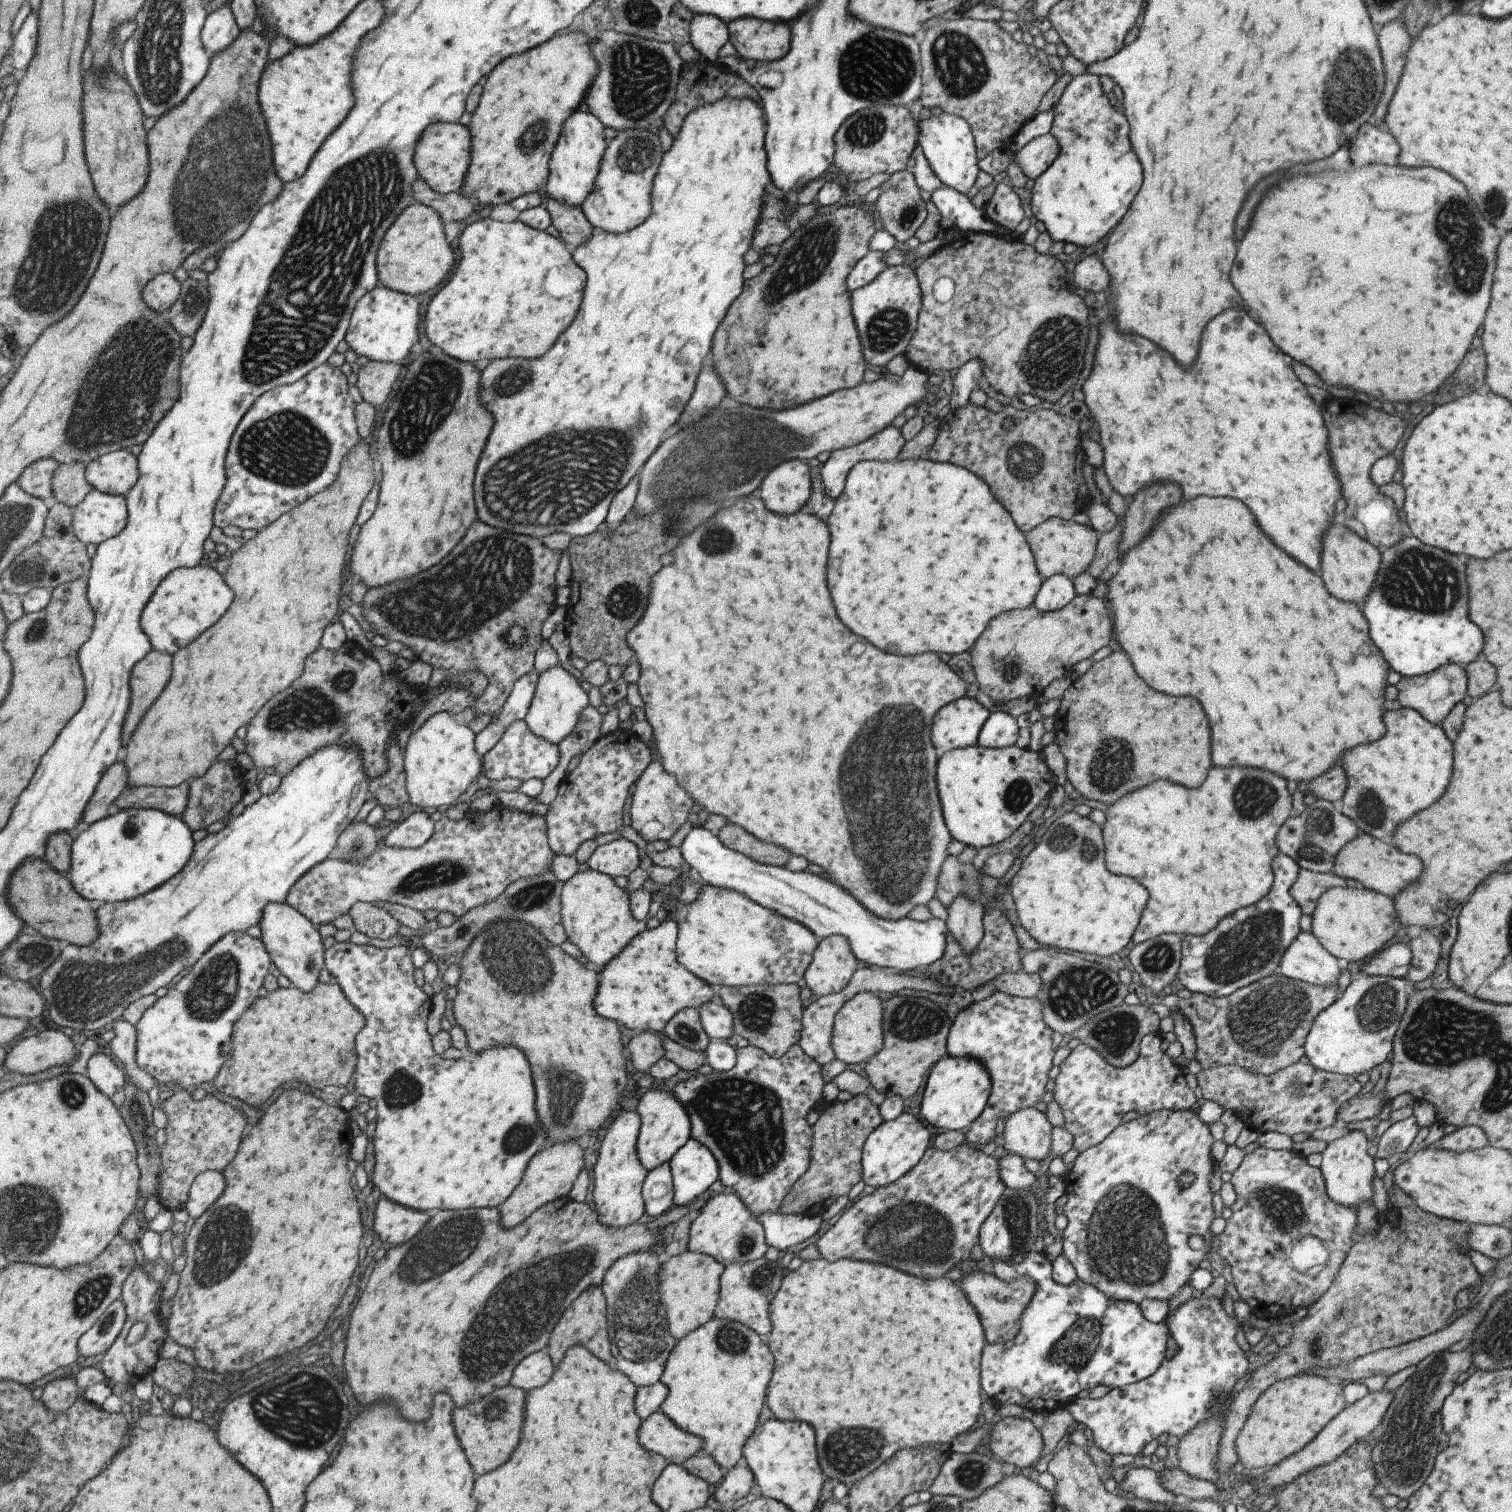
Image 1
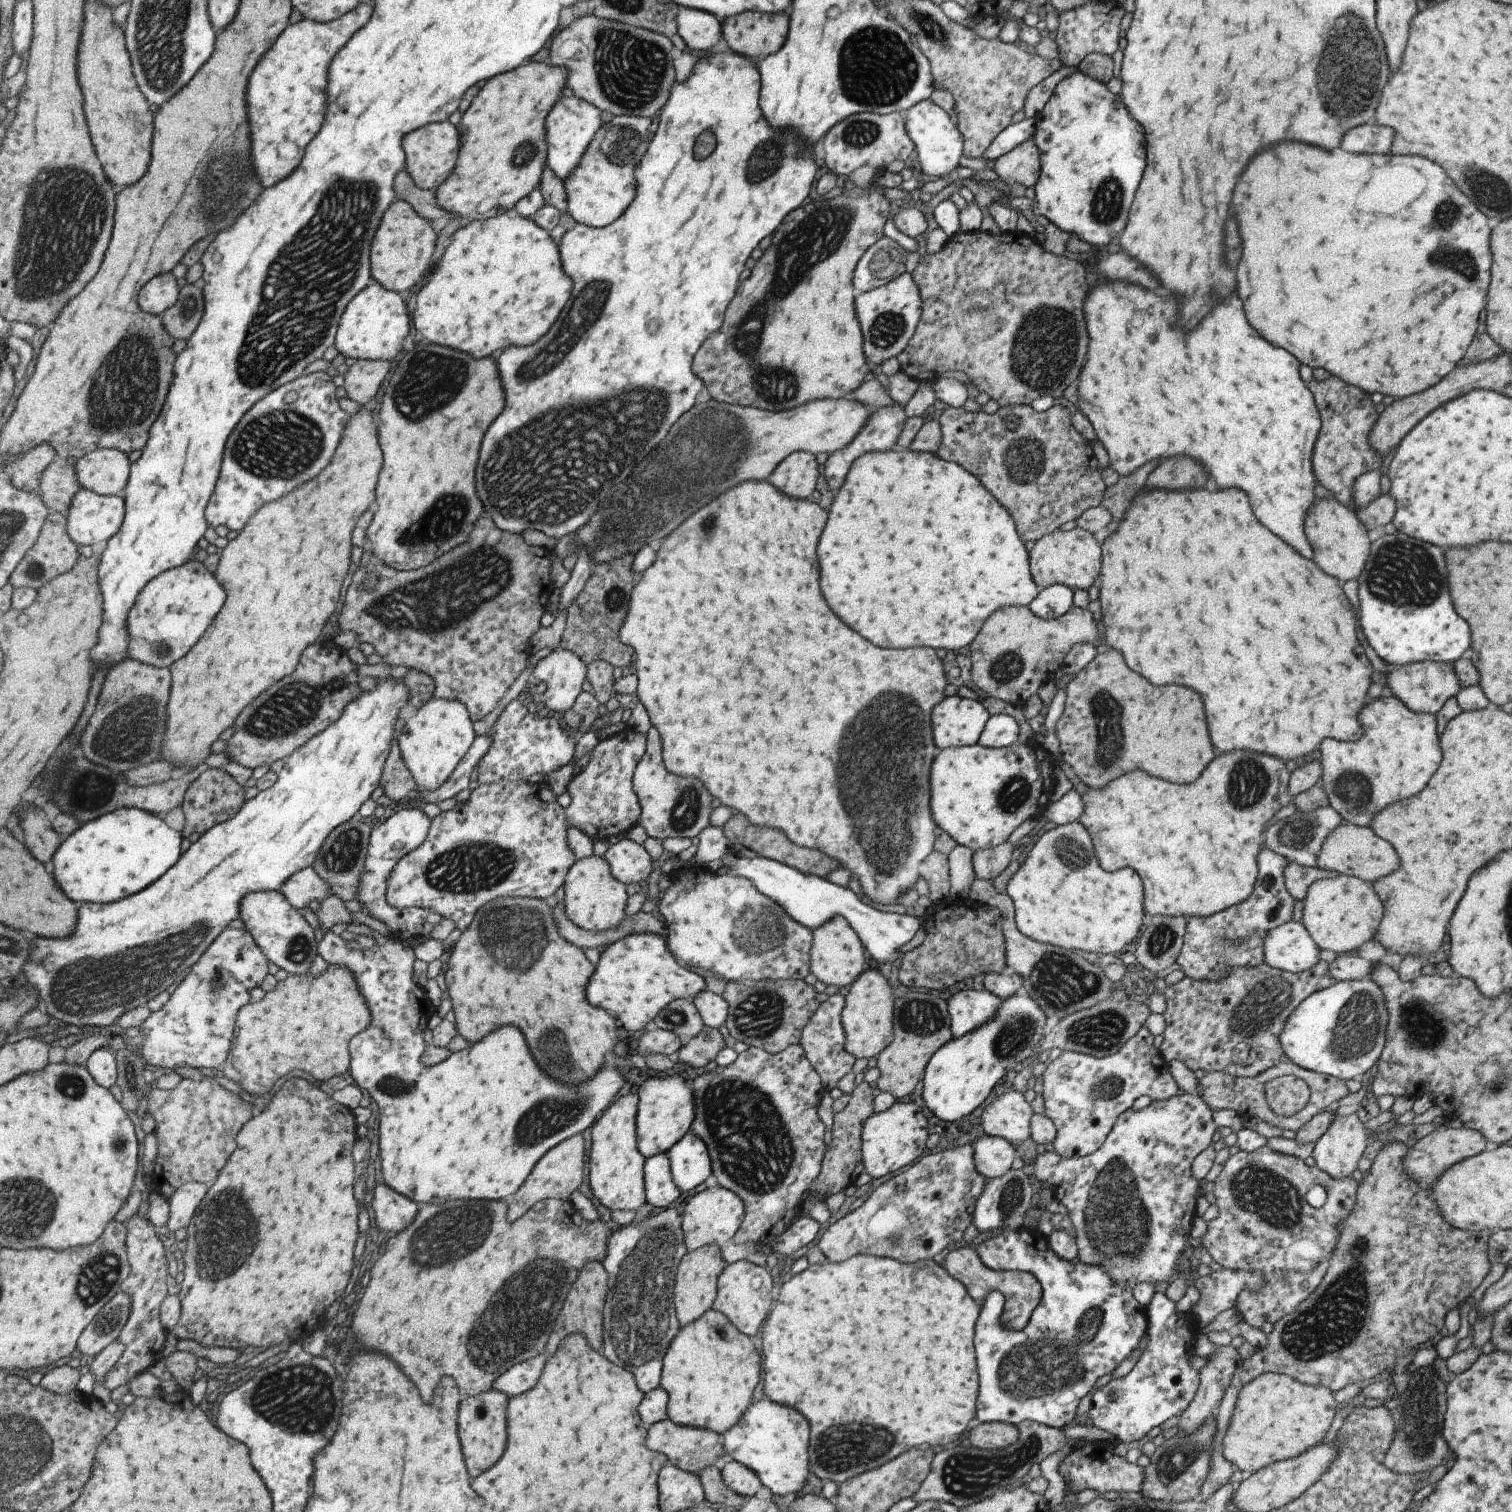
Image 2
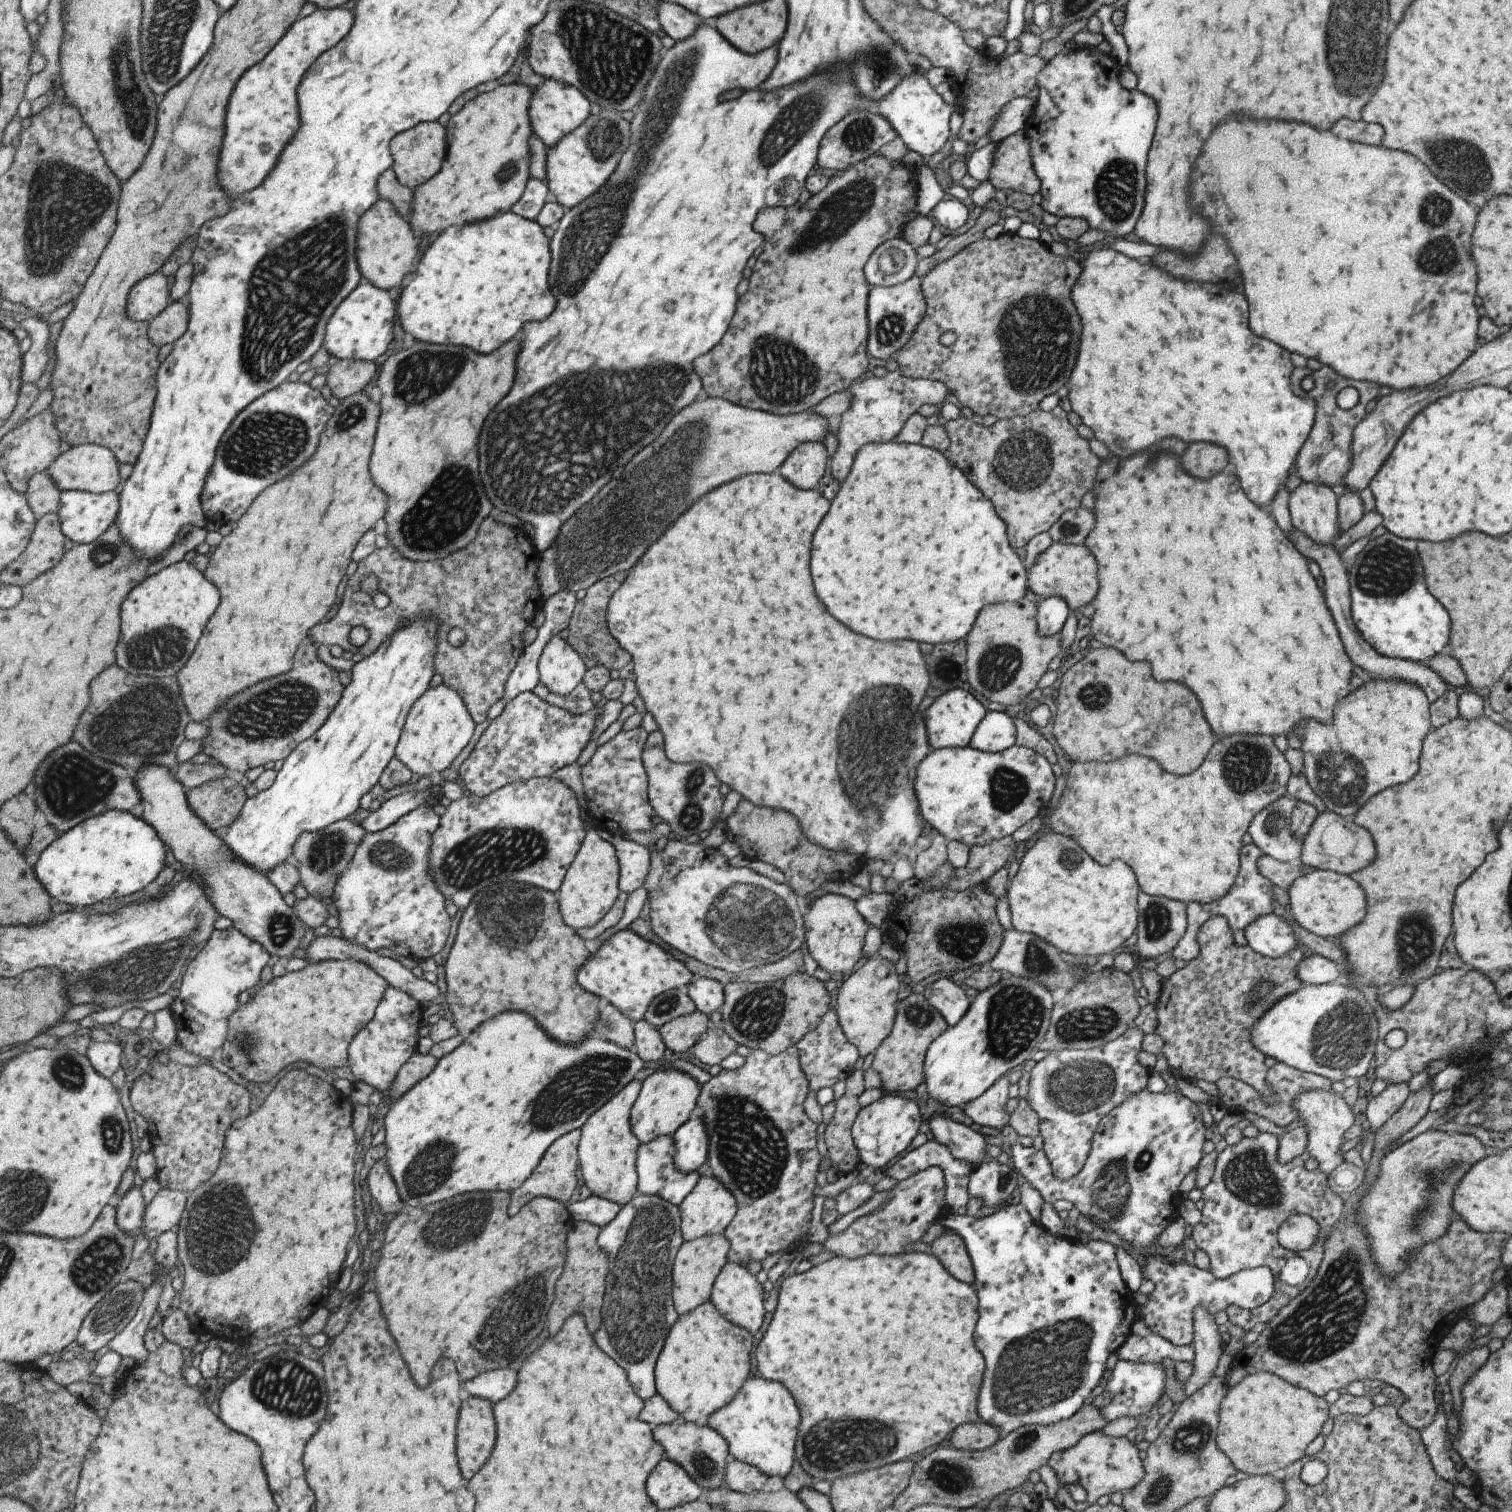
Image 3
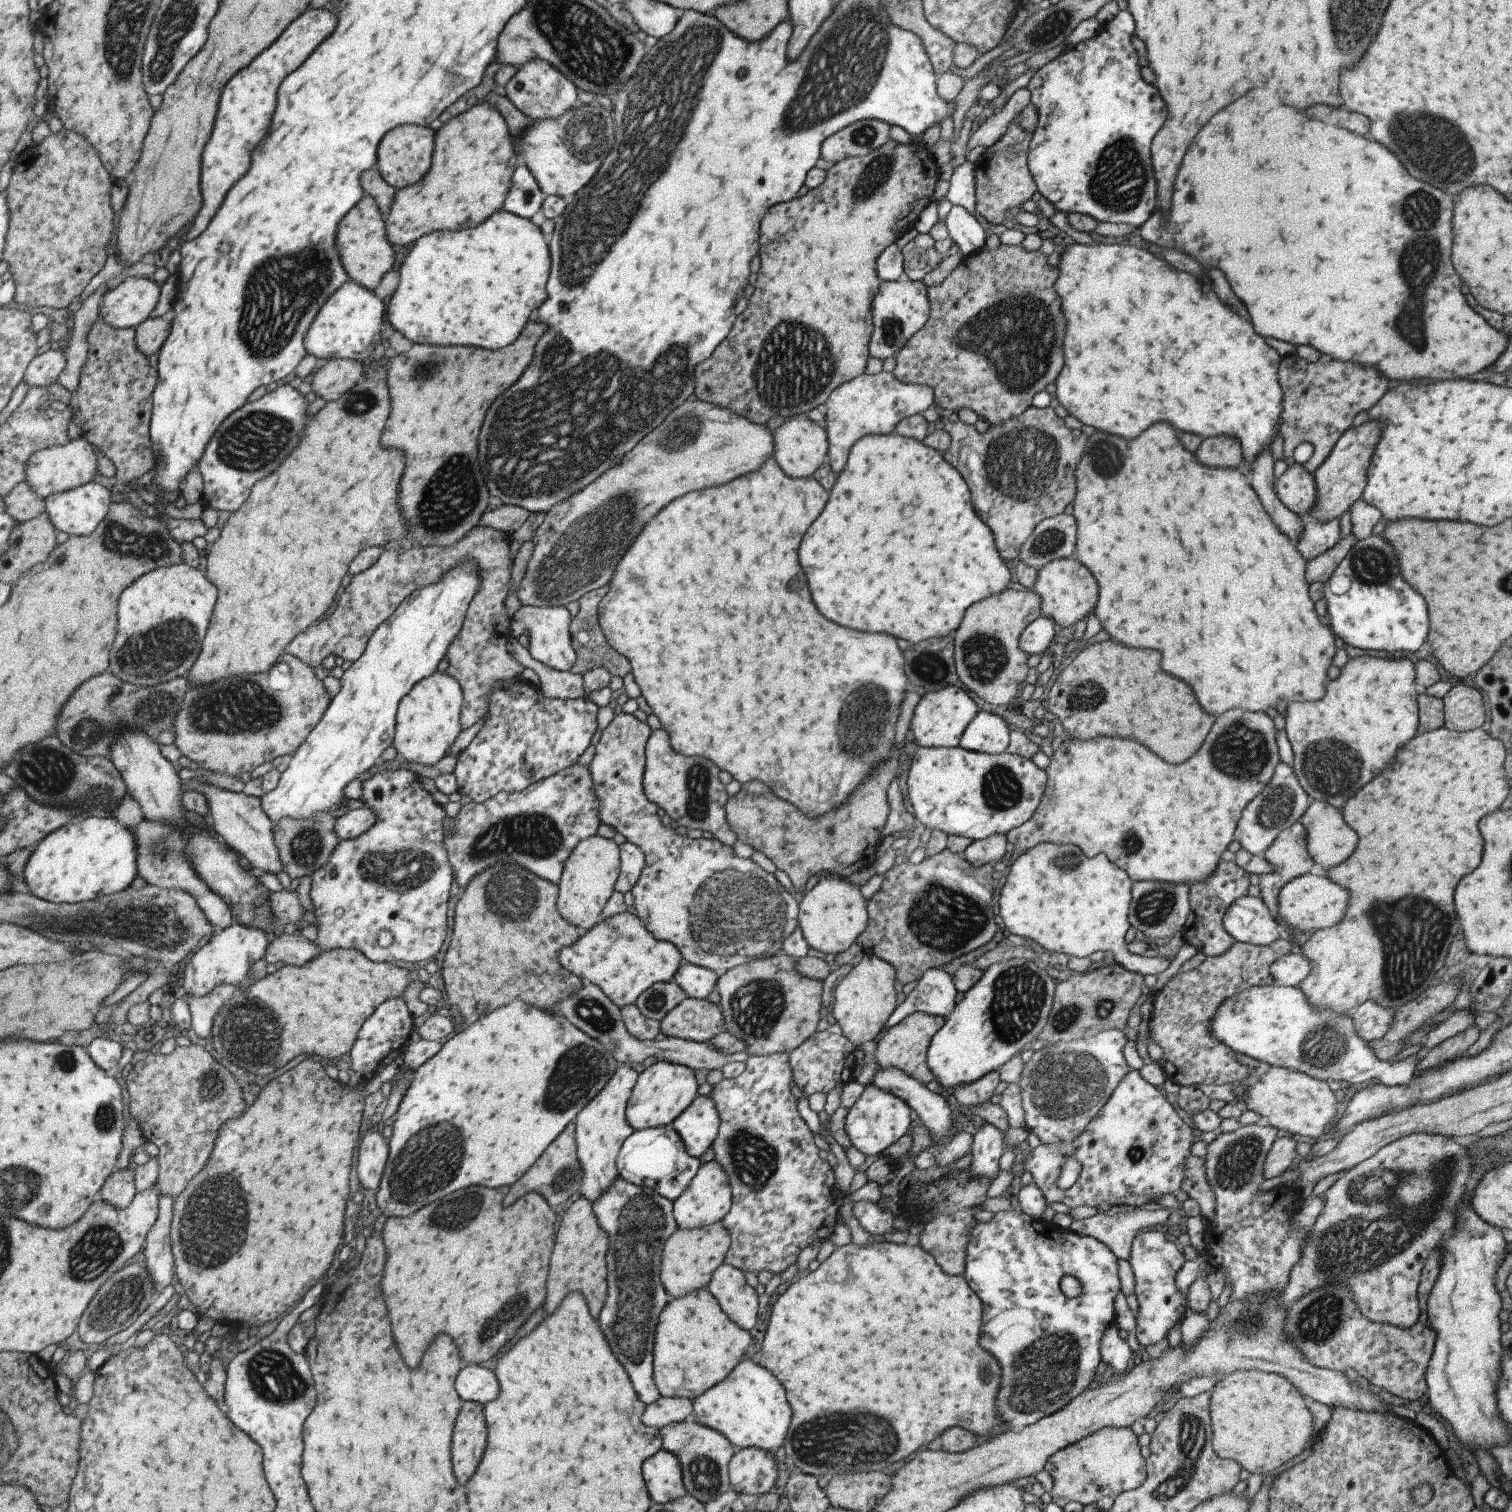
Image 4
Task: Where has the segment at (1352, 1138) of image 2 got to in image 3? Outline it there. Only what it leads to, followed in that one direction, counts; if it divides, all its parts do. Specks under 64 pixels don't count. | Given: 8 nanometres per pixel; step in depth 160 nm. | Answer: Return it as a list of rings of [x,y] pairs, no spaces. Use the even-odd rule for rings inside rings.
[[[1311,1089],[1300,1092],[1292,1098],[1292,1109],[1299,1118],[1303,1118],[1303,1128],[1306,1130],[1306,1149],[1310,1156],[1318,1162],[1318,1169],[1329,1174],[1342,1162],[1342,1154],[1337,1153],[1344,1142],[1343,1132],[1353,1124],[1351,1108],[1341,1099],[1339,1094],[1323,1089]]]

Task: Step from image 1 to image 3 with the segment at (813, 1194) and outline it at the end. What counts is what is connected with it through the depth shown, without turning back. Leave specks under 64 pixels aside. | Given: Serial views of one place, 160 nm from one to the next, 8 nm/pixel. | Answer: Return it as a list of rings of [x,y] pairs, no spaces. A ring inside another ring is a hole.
[[[862,1069],[852,1070],[845,1079],[845,1091],[835,1102],[835,1110],[830,1122],[826,1124],[821,1148],[827,1157],[827,1165],[837,1168],[838,1176],[857,1168],[860,1158],[852,1141],[851,1125],[857,1111],[863,1089]]]

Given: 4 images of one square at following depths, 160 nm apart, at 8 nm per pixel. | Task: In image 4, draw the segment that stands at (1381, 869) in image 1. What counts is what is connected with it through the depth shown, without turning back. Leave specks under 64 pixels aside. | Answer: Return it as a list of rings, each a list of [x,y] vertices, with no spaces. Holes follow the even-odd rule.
[[[1313,800],[1311,804],[1305,805],[1303,814],[1297,819],[1306,832],[1306,851],[1313,862],[1317,862],[1324,871],[1345,860],[1347,854],[1355,848],[1355,832],[1346,825],[1341,813],[1328,802]]]

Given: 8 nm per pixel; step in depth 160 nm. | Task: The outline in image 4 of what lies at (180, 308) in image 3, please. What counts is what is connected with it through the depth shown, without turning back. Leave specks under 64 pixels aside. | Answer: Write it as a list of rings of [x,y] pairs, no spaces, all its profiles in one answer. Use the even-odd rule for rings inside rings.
[[[171,315],[152,319],[149,317],[136,327],[136,345],[147,356],[159,353],[165,341],[170,337]]]

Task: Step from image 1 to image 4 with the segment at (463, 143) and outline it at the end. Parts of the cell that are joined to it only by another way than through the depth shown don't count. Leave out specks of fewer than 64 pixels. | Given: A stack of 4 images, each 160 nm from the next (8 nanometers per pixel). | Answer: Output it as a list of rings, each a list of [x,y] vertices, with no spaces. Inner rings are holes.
[[[399,126],[383,138],[379,144],[379,172],[387,182],[397,190],[406,186],[417,185],[423,180],[423,175],[428,171],[429,158],[431,158],[431,148],[433,148],[433,132],[429,128],[421,126]]]

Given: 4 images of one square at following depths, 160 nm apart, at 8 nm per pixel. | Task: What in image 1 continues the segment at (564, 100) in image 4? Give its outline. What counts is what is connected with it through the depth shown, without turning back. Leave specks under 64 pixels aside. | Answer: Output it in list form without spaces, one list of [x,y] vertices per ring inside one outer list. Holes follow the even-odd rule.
[[[578,109],[563,121],[548,162],[548,177],[543,188],[545,194],[567,206],[580,206],[594,185],[599,161],[606,147],[607,139],[603,137],[603,128],[597,117],[589,111]]]

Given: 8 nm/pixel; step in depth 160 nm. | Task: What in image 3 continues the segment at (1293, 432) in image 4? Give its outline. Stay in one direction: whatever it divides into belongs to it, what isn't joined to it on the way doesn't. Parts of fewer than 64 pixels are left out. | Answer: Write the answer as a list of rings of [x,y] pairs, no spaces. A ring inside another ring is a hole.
[[[1306,366],[1295,367],[1290,372],[1289,380],[1290,389],[1295,396],[1311,399],[1314,402],[1313,424],[1295,458],[1296,476],[1301,481],[1325,484],[1329,488],[1336,488],[1339,484],[1343,484],[1342,476],[1346,473],[1350,463],[1350,442],[1353,427],[1366,415],[1365,404],[1369,400],[1379,397],[1379,385],[1342,377],[1328,366],[1321,366],[1318,370],[1311,370]],[[1304,376],[1310,376],[1314,382],[1313,388],[1307,392],[1299,388],[1299,382]],[[1327,380],[1333,380],[1332,388],[1325,387]],[[1346,386],[1351,386],[1357,390],[1358,401],[1352,408],[1341,409],[1335,403],[1335,395]]]

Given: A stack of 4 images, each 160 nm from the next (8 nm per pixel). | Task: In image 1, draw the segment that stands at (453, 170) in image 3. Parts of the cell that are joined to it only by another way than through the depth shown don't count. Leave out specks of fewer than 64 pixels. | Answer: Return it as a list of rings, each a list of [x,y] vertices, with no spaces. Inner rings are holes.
[[[569,32],[527,50],[527,54],[511,56],[489,72],[479,104],[466,125],[473,144],[469,168],[460,188],[465,198],[494,207],[532,192],[542,192],[560,126],[577,109],[598,71],[588,44],[586,35]]]

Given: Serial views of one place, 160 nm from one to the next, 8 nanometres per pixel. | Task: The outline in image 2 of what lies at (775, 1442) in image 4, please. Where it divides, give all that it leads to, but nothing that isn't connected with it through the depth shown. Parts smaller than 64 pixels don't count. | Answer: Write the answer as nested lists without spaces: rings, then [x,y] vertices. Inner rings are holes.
[[[765,1396],[753,1400],[744,1413],[720,1435],[732,1460],[752,1470],[759,1482],[775,1495],[795,1494],[805,1483],[808,1470],[808,1436],[805,1418]]]

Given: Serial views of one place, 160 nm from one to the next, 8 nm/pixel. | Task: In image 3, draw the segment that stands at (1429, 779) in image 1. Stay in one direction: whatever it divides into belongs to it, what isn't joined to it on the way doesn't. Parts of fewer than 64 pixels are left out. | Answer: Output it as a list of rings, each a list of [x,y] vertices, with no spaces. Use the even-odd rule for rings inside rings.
[[[1367,678],[1335,704],[1331,724],[1305,722],[1302,776],[1325,809],[1351,818],[1371,794],[1415,774],[1419,748],[1431,729],[1428,703],[1415,683]]]

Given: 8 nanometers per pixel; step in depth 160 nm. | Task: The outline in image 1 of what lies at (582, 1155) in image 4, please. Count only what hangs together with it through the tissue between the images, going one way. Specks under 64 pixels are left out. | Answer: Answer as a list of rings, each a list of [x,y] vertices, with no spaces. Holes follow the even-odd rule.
[[[619,1111],[609,1124],[598,1149],[593,1166],[593,1190],[589,1197],[595,1204],[596,1218],[600,1223],[612,1227],[624,1227],[635,1223],[644,1212],[642,1182],[646,1170],[641,1166],[636,1155],[636,1138],[640,1120],[636,1111]]]

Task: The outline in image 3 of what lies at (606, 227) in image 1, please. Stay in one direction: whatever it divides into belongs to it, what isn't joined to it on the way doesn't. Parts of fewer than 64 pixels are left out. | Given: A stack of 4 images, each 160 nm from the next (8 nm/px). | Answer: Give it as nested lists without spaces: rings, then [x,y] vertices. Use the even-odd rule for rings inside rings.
[[[615,110],[605,114],[589,113],[573,133],[565,133],[554,145],[545,149],[544,180],[556,202],[565,210],[584,201],[606,184],[607,177],[610,177],[621,153],[629,144],[628,122]]]

